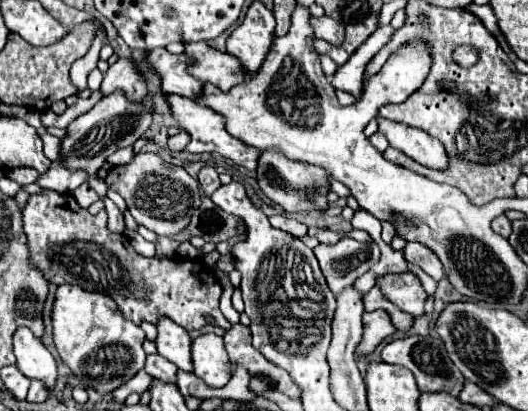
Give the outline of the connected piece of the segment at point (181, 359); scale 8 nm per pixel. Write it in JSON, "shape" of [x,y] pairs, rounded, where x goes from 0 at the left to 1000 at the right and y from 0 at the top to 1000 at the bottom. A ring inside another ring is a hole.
{"shape":[[[320,774],[301,779],[297,803],[301,818],[294,837],[301,861],[328,881],[339,900],[362,905],[362,818],[354,813],[354,803]]]}

